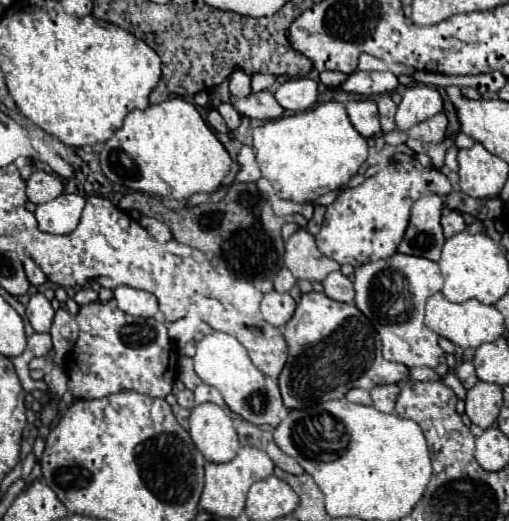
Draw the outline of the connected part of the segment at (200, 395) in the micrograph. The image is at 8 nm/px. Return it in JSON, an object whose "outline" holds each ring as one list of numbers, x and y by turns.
{"outline":[[208,384,196,386,196,390,194,390,194,402,196,402,196,404,202,404,202,402,216,402,216,404,224,406,224,400,222,400,220,392,216,392,216,388,212,388,212,386,208,386]]}

